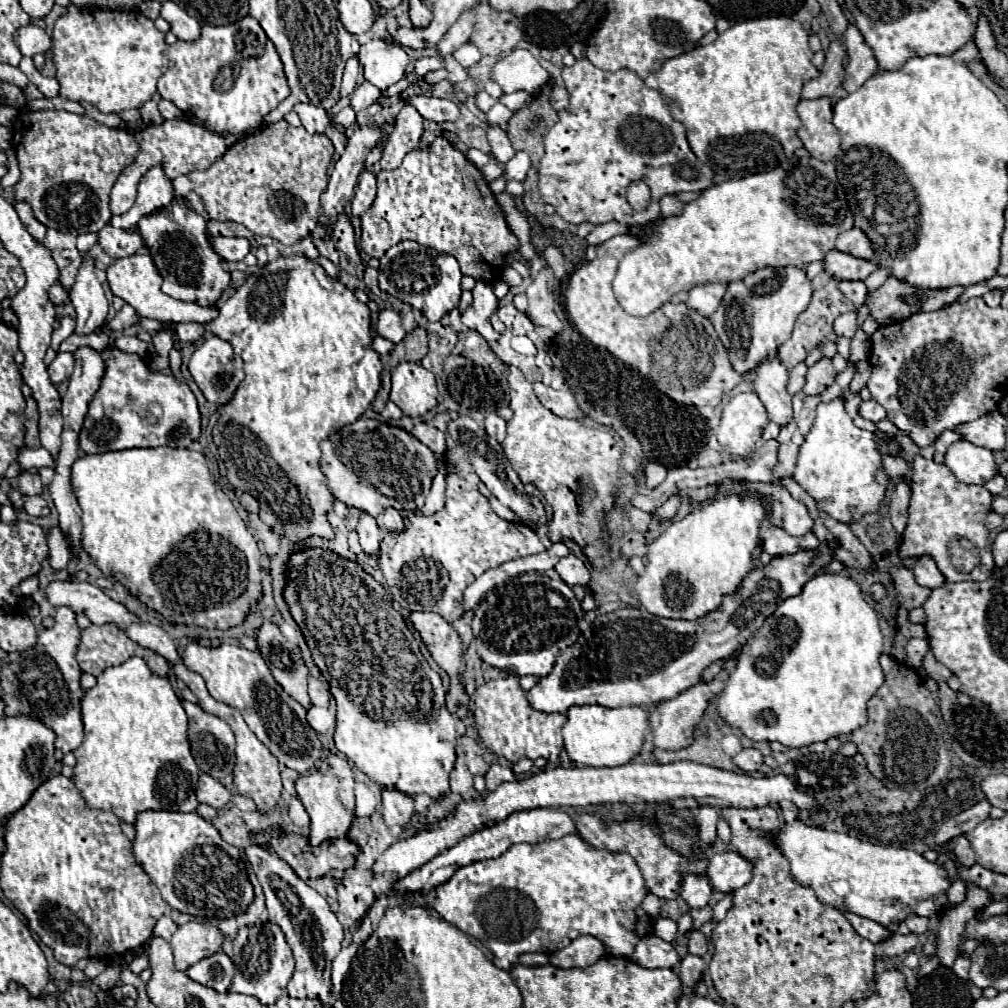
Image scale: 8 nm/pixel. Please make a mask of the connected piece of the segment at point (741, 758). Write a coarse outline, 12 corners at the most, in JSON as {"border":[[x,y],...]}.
{"border":[[745,748],[733,758],[743,772],[753,774],[763,764],[763,754]]}

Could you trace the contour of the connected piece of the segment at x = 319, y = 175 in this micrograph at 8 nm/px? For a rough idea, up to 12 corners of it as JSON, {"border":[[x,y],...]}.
{"border":[[281,120],[191,172],[211,218],[291,246],[335,148]]}

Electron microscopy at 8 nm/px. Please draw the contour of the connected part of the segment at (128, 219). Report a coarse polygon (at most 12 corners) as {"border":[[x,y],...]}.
{"border":[[153,166],[137,186],[131,210],[111,226],[133,232],[143,216],[175,198],[163,168]]}

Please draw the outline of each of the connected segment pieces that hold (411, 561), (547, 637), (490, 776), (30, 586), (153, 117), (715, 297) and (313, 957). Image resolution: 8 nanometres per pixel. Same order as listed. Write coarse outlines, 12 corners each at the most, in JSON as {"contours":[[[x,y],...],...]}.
{"contours":[[[445,456],[445,508],[383,538],[391,598],[447,622],[463,590],[545,546]],[[527,572],[473,618],[477,654],[547,676],[579,636],[563,580]],[[493,764],[485,774],[487,790],[517,780],[511,766]],[[39,578],[15,586],[15,596],[31,596],[39,588]],[[159,96],[151,98],[141,108],[145,124],[161,124],[157,102]],[[703,284],[689,292],[687,306],[711,316],[725,294],[723,284]],[[261,846],[245,854],[295,956],[289,996],[327,1002],[343,942],[327,900]]]}

